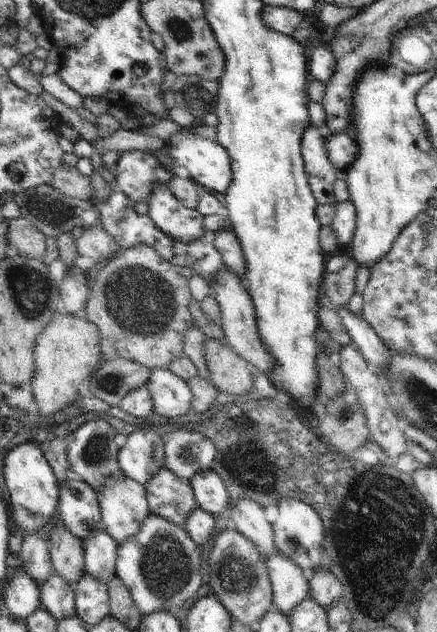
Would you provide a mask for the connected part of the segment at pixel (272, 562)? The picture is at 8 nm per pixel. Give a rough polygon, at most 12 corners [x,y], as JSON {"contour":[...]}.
{"contour":[[280,551],[266,565],[271,609],[289,616],[309,594],[304,571]]}

